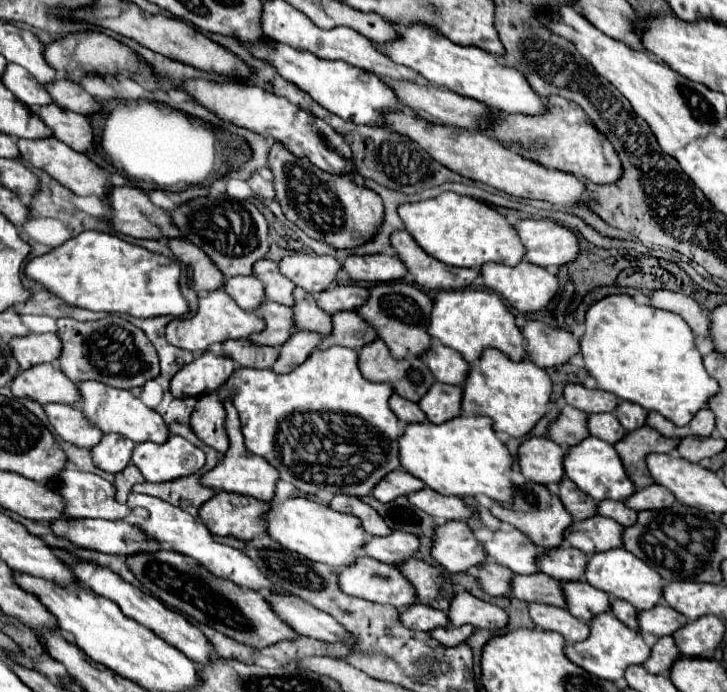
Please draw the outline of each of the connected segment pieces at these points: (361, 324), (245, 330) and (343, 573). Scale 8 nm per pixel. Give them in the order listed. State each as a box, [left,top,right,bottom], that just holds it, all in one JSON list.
[[319,310,377,350],[165,290,263,352],[337,556,415,610]]

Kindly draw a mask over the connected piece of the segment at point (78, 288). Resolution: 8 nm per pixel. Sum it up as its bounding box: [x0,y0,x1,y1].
[25,232,189,318]

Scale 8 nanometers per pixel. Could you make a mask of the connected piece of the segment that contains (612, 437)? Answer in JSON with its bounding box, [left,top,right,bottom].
[587,412,627,444]

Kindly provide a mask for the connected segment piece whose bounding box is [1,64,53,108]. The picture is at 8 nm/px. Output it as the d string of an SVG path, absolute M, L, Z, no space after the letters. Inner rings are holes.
M7 64L5 72L1 74L1 80L15 94L15 98L19 98L29 108L39 108L53 102L47 90L27 70L23 70L17 64Z

